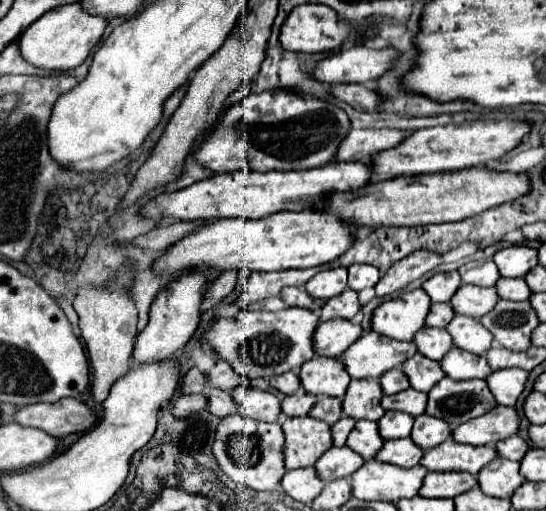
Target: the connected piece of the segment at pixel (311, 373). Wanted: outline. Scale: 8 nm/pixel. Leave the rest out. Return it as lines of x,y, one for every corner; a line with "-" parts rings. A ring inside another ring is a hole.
316,355
310,363
300,367
302,387
312,395
344,397
348,383
352,381
340,359

